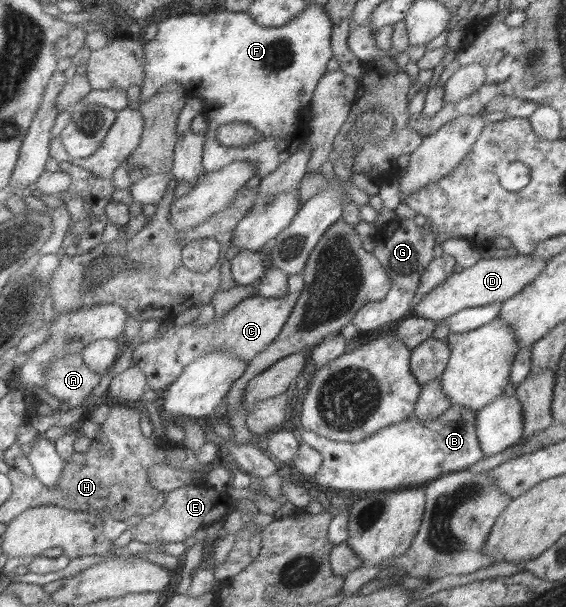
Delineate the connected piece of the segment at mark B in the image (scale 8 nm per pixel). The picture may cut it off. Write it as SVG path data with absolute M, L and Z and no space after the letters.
M452 405L434 419L418 419L412 415L398 423L382 427L365 440L356 443L334 441L304 428L301 432L302 441L315 449L322 458L319 470L312 476L312 483L334 489L335 494L336 491L346 493L349 497L358 491L374 492L413 487L418 483L432 481L439 475L467 469L483 458L476 439L475 413L476 411L470 411L461 405Z

